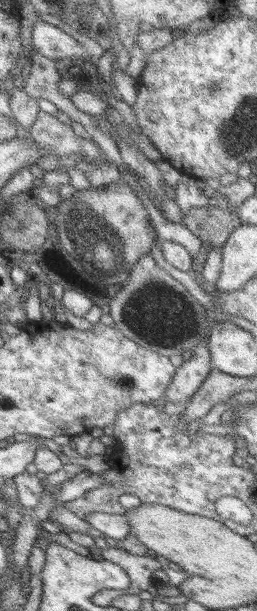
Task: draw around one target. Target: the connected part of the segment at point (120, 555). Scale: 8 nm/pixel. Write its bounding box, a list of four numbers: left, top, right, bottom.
[36,531,160,595]

